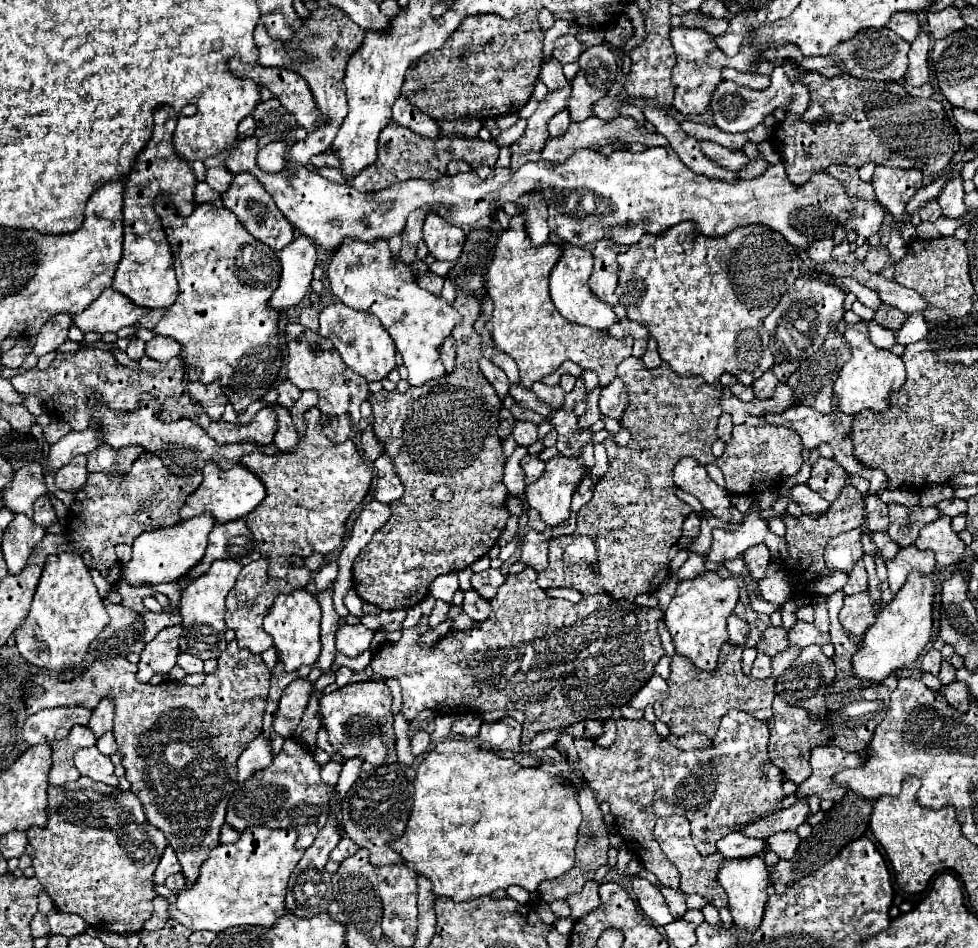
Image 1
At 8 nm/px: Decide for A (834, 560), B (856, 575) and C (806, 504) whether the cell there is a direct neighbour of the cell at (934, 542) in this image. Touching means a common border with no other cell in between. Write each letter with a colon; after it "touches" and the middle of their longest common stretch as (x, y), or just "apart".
A: apart
B: apart
C: apart

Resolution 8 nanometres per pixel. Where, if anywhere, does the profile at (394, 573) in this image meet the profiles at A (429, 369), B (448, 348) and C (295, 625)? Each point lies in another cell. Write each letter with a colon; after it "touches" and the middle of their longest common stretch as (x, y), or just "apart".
A: touches (461, 317)
B: touches (456, 354)
C: apart

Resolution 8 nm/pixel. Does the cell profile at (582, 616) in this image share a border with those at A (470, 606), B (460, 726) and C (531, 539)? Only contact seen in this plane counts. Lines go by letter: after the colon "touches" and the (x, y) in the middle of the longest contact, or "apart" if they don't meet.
A: touches (489, 613)
B: touches (468, 712)
C: touches (532, 568)

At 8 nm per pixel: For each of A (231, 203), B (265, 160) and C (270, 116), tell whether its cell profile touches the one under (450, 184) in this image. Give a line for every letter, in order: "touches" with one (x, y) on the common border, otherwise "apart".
A: touches (270, 195)
B: touches (261, 168)
C: touches (256, 141)

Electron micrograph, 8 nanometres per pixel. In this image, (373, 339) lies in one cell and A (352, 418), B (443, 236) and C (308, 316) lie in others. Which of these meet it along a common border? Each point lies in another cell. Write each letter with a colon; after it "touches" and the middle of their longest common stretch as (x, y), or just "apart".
A: touches (341, 357)
B: apart
C: touches (318, 321)

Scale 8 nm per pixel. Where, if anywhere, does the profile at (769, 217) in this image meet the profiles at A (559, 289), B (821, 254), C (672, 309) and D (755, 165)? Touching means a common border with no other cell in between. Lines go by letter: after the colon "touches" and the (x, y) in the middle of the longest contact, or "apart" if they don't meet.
A: touches (569, 242)
B: touches (817, 239)
C: touches (722, 235)
D: touches (754, 177)

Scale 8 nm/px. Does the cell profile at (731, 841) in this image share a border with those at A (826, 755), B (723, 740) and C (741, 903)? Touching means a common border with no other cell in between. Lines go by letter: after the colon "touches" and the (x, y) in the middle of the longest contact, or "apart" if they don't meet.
A: apart
B: touches (725, 835)
C: touches (746, 857)

